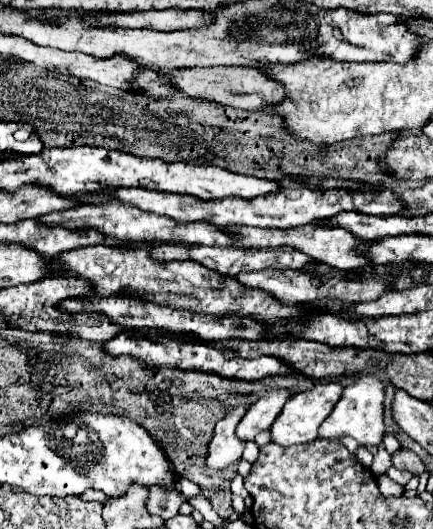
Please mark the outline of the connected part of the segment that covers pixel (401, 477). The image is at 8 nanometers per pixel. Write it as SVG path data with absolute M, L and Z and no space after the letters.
M393 466L386 472L387 477L395 481L395 483L399 483L401 487L405 487L407 485L409 479L413 479L415 475L411 475L409 471L400 471Z

